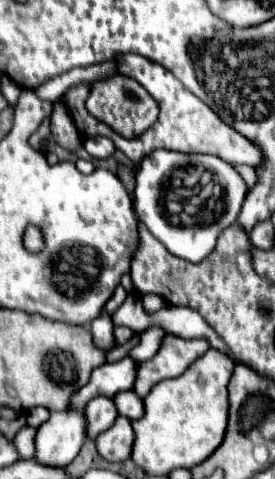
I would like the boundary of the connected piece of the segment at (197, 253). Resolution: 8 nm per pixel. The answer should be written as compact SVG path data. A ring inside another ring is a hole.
M153 151L151 155L147 155L147 159L143 159L143 163L139 163L137 171L135 171L135 211L139 215L139 219L147 225L147 229L151 231L151 235L155 239L159 239L173 255L187 259L191 263L199 263L201 259L205 259L217 241L217 235L231 227L233 221L237 219L243 199L247 193L247 185L243 183L243 179L233 171L233 167L229 163L225 163L223 159L215 157L215 155L189 155L189 153L179 153L179 151ZM187 165L193 165L195 169L203 169L203 175L209 173L211 177L211 197L205 199L205 203L199 205L197 213L189 213L189 209L185 209L185 205L177 207L179 211L171 211L173 207L167 207L169 201L169 187L171 187L171 175L175 169L183 169Z

